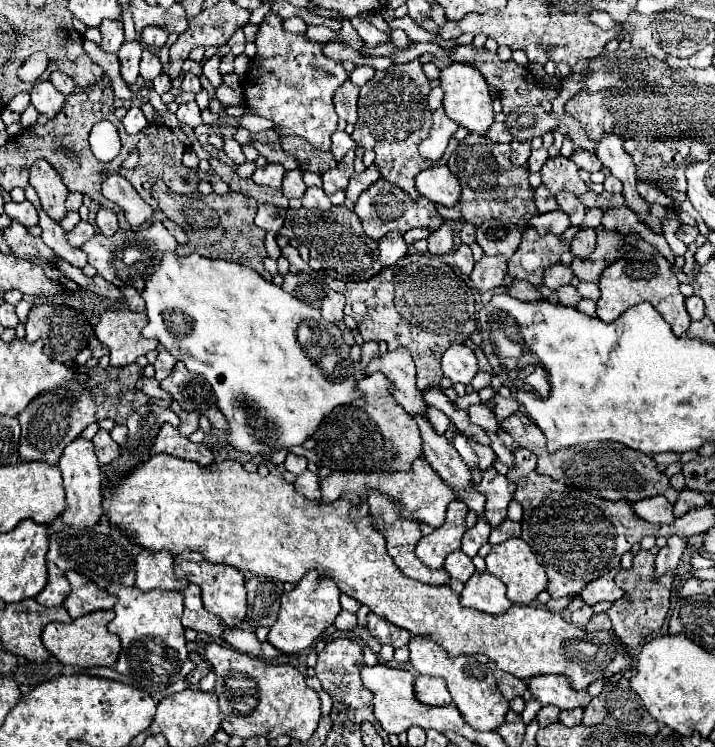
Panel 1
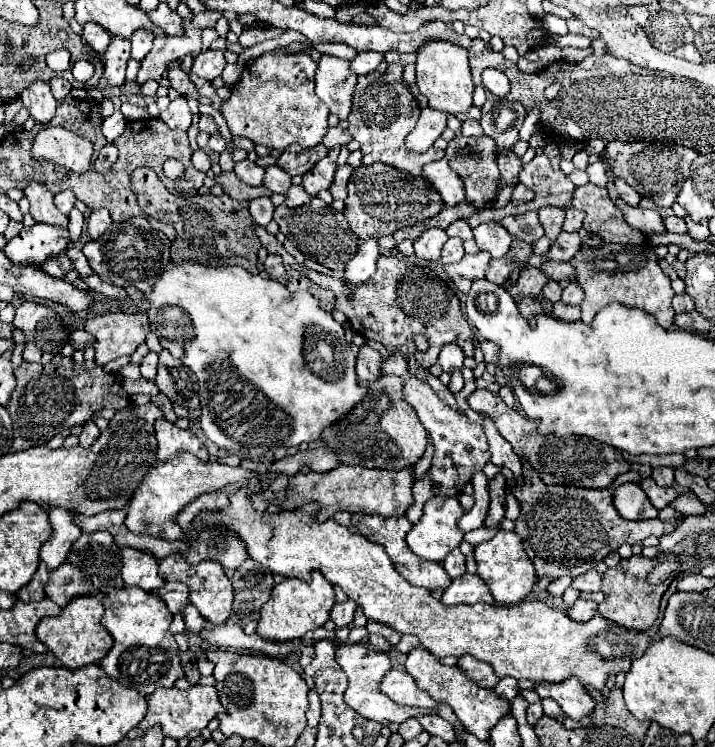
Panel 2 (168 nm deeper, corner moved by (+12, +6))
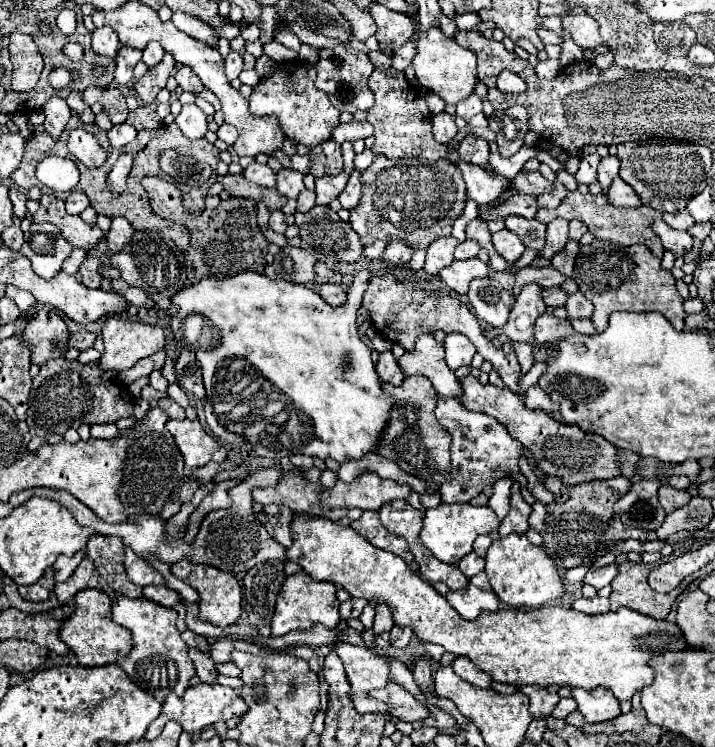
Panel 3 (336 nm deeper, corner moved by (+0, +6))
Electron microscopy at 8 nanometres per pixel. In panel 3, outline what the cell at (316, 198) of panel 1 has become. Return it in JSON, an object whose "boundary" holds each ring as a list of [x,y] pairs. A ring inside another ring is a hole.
{"boundary":[[[302,190],[298,196],[298,212],[308,212],[314,206],[314,200],[316,200],[316,192]]]}

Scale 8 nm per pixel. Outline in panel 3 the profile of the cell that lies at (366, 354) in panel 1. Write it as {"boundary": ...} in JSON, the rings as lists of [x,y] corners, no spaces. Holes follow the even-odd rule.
{"boundary":[[[386,350],[386,352],[380,354],[378,364],[376,364],[376,372],[378,372],[378,376],[380,376],[382,382],[390,382],[394,386],[402,384],[402,380],[404,380],[404,372],[402,372],[400,364],[396,362],[396,358],[392,356],[390,350]]]}

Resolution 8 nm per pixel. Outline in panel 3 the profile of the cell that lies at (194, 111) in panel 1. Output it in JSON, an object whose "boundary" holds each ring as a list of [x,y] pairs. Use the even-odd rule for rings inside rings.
{"boundary":[[[186,104],[182,106],[180,114],[174,120],[178,124],[178,128],[184,132],[184,136],[188,136],[190,140],[198,140],[204,136],[204,132],[208,130],[208,120],[206,114],[196,106],[196,104]]]}

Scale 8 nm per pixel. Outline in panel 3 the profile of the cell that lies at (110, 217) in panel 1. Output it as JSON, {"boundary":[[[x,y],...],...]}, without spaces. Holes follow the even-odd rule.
{"boundary":[[[114,216],[112,224],[110,224],[110,230],[106,232],[106,242],[108,242],[110,252],[118,252],[120,248],[124,248],[124,244],[130,242],[132,232],[134,232],[134,228],[126,218]]]}

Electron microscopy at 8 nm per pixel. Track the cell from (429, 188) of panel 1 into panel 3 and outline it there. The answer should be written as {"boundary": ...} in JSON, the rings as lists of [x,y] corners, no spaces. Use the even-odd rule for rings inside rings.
{"boundary":[[[456,158],[456,166],[460,168],[466,182],[466,198],[472,198],[478,206],[488,206],[496,202],[502,196],[502,192],[510,186],[510,180],[498,174],[492,176],[482,168],[476,168],[474,164],[460,162],[460,158]]]}

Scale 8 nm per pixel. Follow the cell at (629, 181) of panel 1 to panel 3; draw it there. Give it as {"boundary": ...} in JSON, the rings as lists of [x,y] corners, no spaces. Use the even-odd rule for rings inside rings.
{"boundary":[[[654,220],[652,230],[654,234],[658,234],[664,248],[672,250],[676,256],[684,256],[692,248],[692,236],[688,234],[688,230],[674,230],[664,220]]]}

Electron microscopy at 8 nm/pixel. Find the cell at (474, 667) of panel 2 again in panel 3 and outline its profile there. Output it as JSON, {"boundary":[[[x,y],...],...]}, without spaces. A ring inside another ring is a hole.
{"boundary":[[[456,658],[456,662],[452,664],[452,668],[454,668],[454,672],[462,678],[462,680],[466,680],[466,682],[470,682],[470,684],[474,684],[474,686],[480,686],[480,688],[490,688],[492,686],[492,678],[486,674],[486,672],[482,672],[480,668],[476,668],[468,658]]]}

